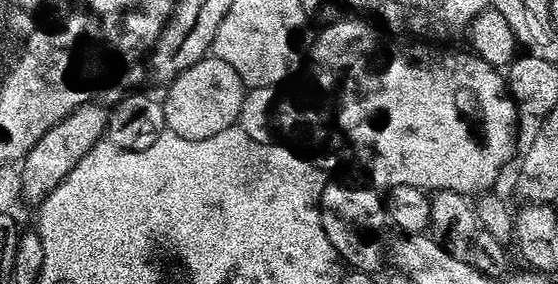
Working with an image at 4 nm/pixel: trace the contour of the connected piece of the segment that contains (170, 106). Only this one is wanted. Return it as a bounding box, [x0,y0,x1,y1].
[162,55,246,140]

